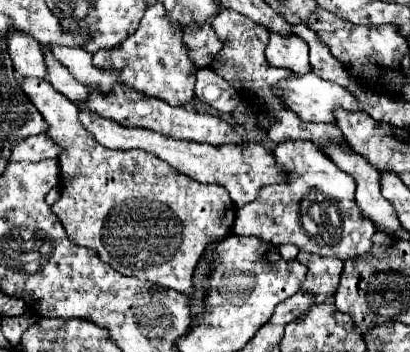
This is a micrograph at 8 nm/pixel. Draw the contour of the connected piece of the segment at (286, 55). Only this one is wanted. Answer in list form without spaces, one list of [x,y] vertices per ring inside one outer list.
[[[271,33],[269,45],[265,49],[265,57],[273,67],[285,67],[295,75],[303,75],[311,71],[307,43],[297,35],[277,37],[277,33]]]

